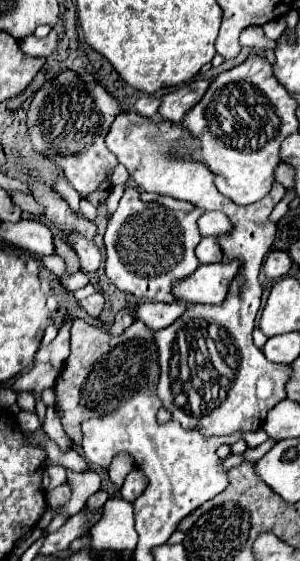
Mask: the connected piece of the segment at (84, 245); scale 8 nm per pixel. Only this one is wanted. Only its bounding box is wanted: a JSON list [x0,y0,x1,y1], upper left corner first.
[66,232,102,272]

